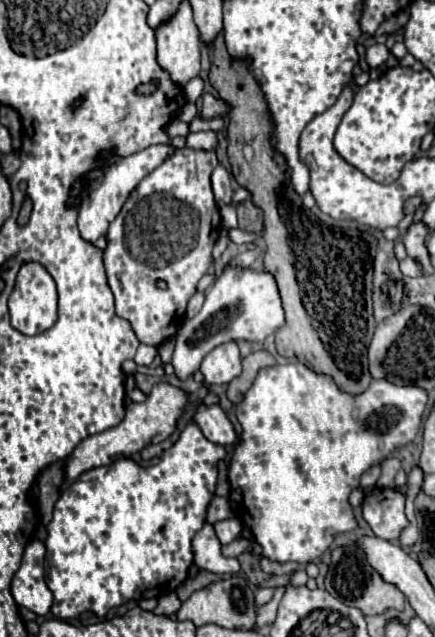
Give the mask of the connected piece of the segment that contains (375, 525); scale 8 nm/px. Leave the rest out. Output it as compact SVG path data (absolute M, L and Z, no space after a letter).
M376 487L364 499L364 519L376 537L386 541L398 539L400 531L408 525L404 515L404 495L394 489Z

